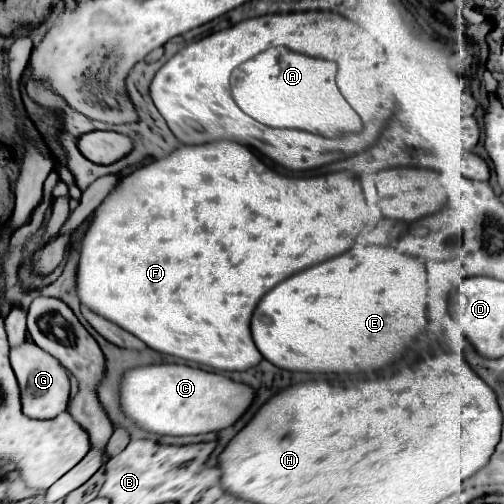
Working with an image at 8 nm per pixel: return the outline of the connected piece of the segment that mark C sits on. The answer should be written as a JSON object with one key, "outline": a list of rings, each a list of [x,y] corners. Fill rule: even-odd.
{"outline":[[[144,365],[126,371],[120,379],[120,407],[142,431],[156,435],[198,435],[220,431],[240,419],[250,407],[254,391],[248,385],[188,365]]]}

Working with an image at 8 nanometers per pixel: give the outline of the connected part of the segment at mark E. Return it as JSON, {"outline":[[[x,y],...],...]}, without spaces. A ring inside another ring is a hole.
{"outline":[[[354,245],[344,255],[338,255],[338,257],[332,257],[328,261],[322,261],[318,265],[312,265],[312,267],[284,279],[274,289],[270,289],[260,299],[260,303],[252,315],[250,329],[252,329],[252,339],[258,347],[258,351],[264,355],[264,359],[268,359],[270,363],[274,363],[280,369],[306,371],[306,373],[368,373],[368,371],[382,369],[382,367],[390,365],[392,361],[396,361],[398,357],[402,357],[404,349],[412,343],[412,339],[424,331],[426,323],[428,321],[426,321],[426,269],[424,269],[424,263],[416,257],[410,257],[410,255],[396,251],[394,247]]]}

